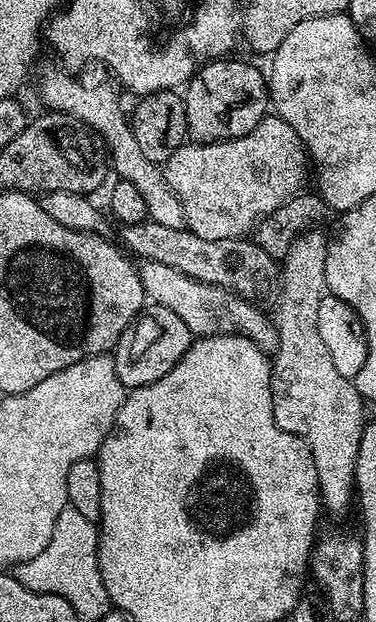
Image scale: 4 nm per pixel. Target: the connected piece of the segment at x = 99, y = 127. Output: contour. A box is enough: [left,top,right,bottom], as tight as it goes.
[41,68,185,228]

